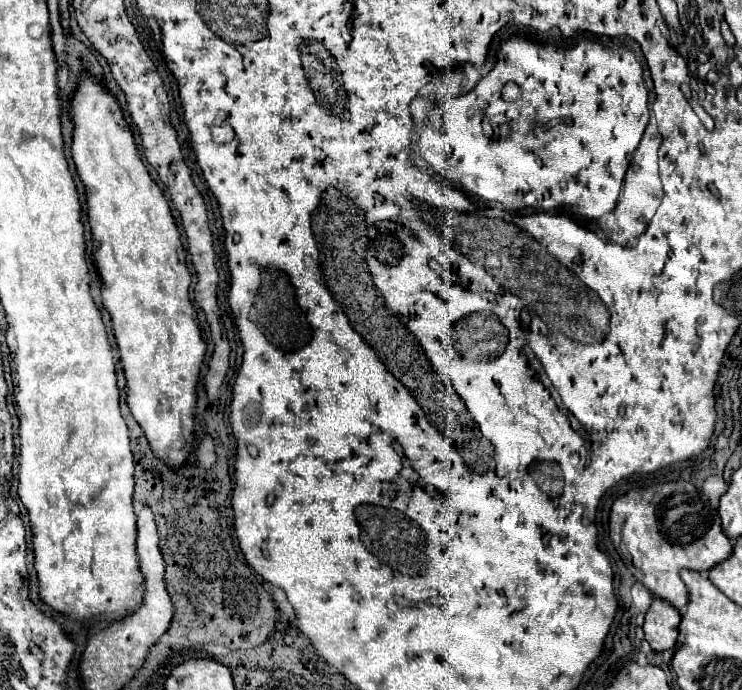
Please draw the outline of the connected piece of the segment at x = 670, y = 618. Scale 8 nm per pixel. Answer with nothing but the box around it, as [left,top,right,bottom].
[642,598,682,652]

